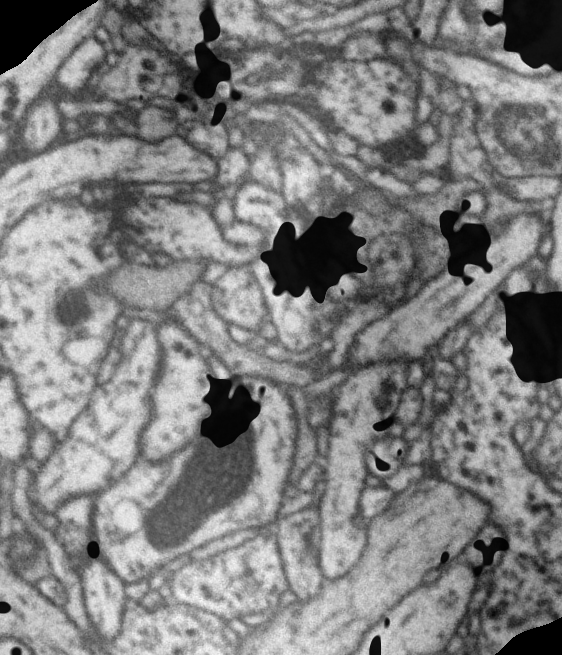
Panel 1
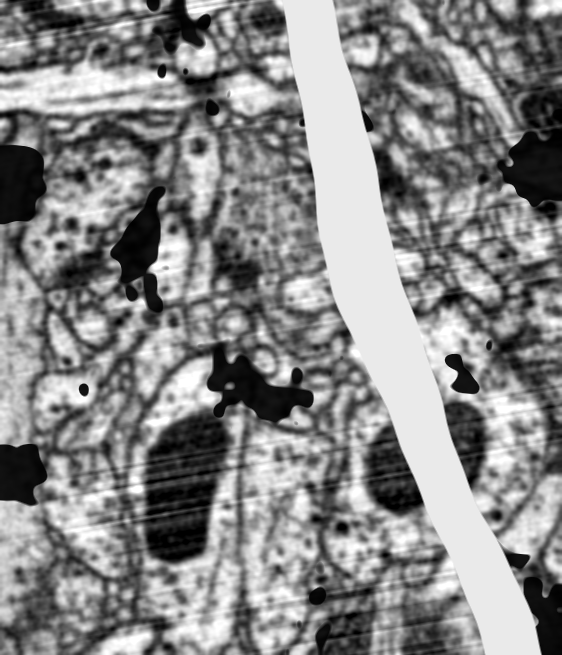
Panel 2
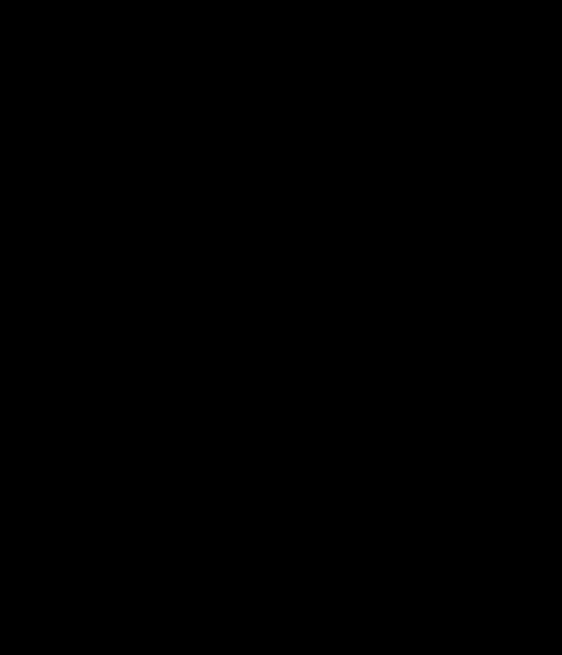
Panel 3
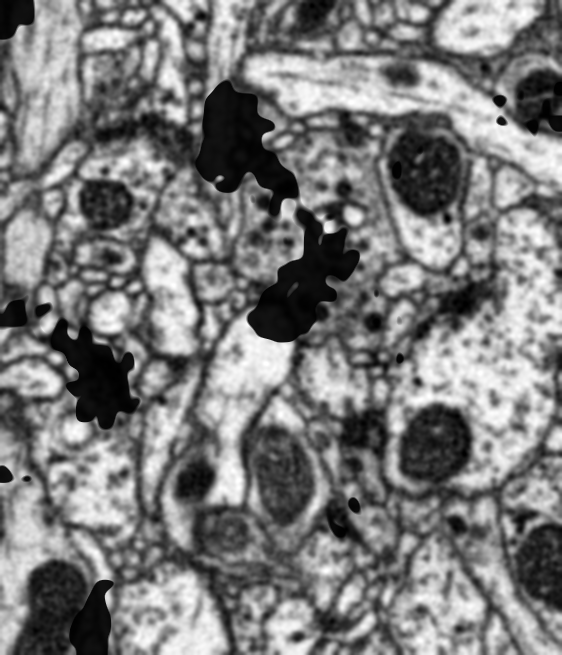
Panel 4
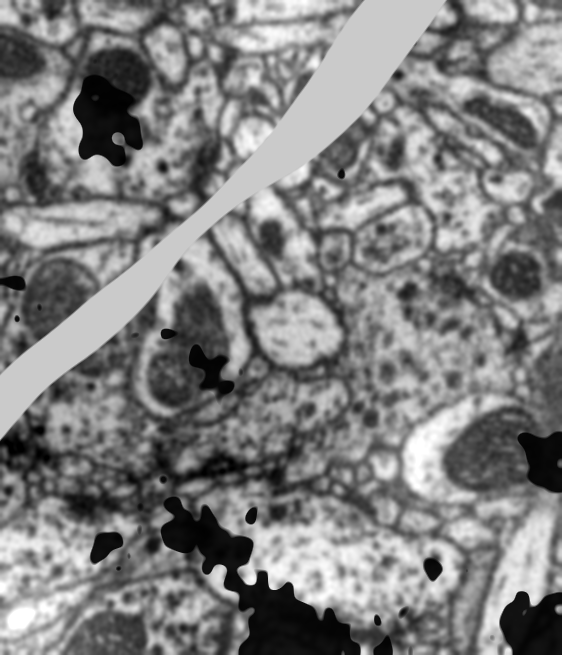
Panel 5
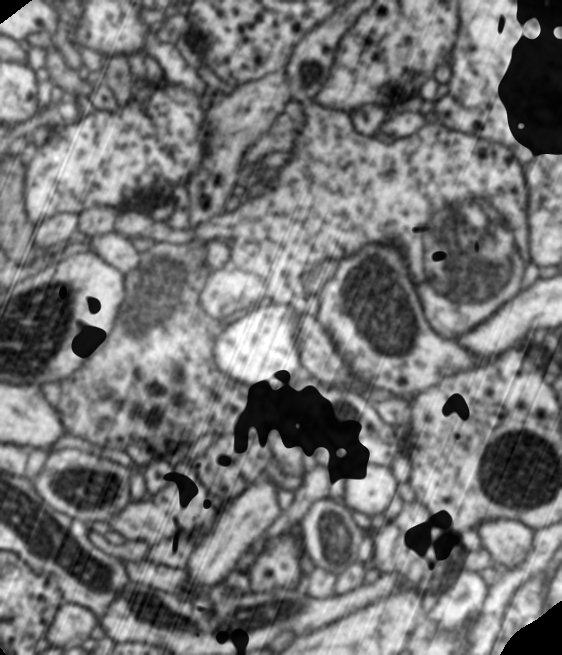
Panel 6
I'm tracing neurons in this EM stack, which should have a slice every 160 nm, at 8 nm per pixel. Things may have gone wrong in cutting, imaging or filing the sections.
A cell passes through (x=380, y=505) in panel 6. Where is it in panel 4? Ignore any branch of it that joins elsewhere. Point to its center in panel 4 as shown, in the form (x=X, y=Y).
(x=110, y=313)

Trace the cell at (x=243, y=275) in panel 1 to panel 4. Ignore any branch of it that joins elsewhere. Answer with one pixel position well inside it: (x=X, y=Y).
(x=408, y=276)

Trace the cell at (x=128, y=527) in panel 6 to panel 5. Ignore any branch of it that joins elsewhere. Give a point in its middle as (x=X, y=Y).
(x=404, y=148)

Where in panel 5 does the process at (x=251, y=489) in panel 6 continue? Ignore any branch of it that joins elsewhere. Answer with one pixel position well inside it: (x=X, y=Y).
(x=355, y=210)

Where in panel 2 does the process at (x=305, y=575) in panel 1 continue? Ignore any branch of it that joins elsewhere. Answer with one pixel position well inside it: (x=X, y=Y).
(x=87, y=431)

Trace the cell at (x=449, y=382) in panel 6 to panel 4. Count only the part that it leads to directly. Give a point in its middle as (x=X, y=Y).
(x=96, y=487)

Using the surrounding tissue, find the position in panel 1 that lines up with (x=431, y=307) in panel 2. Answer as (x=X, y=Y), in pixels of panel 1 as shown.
(x=217, y=220)

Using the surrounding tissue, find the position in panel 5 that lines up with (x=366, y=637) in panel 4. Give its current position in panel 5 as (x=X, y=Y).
(x=9, y=483)

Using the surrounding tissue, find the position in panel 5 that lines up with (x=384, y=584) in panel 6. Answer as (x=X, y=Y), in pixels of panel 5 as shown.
(x=283, y=34)

